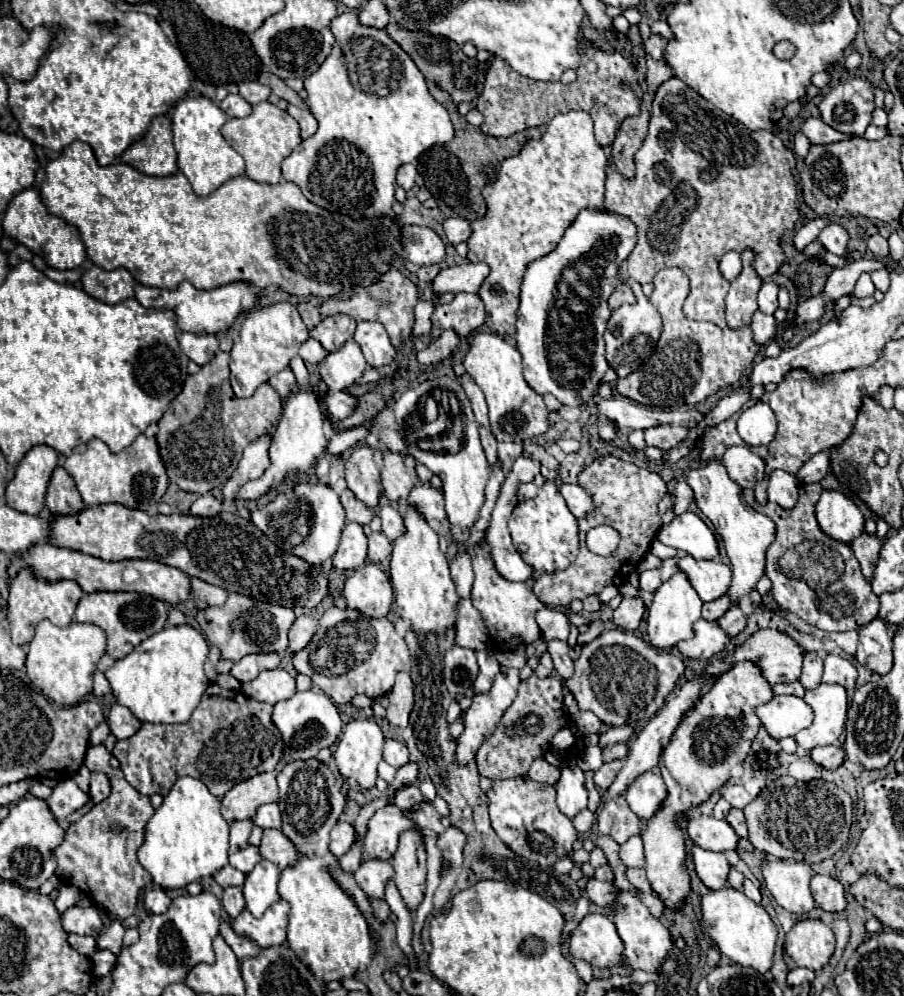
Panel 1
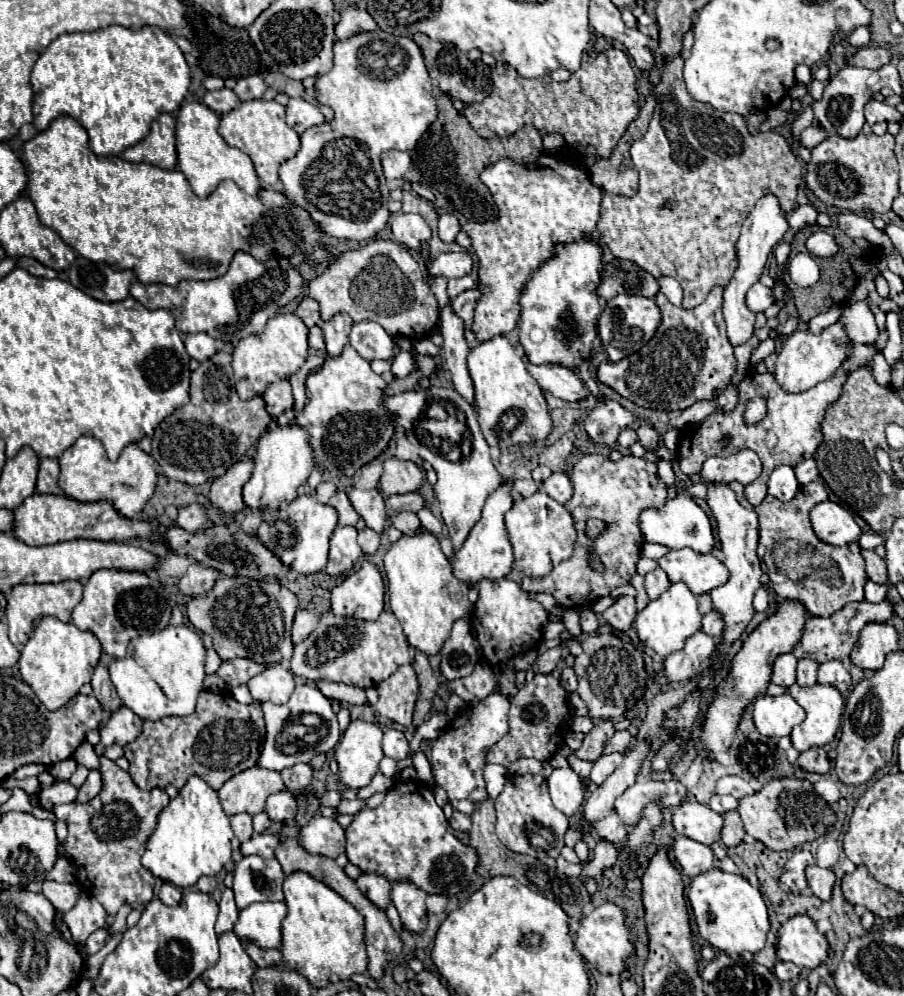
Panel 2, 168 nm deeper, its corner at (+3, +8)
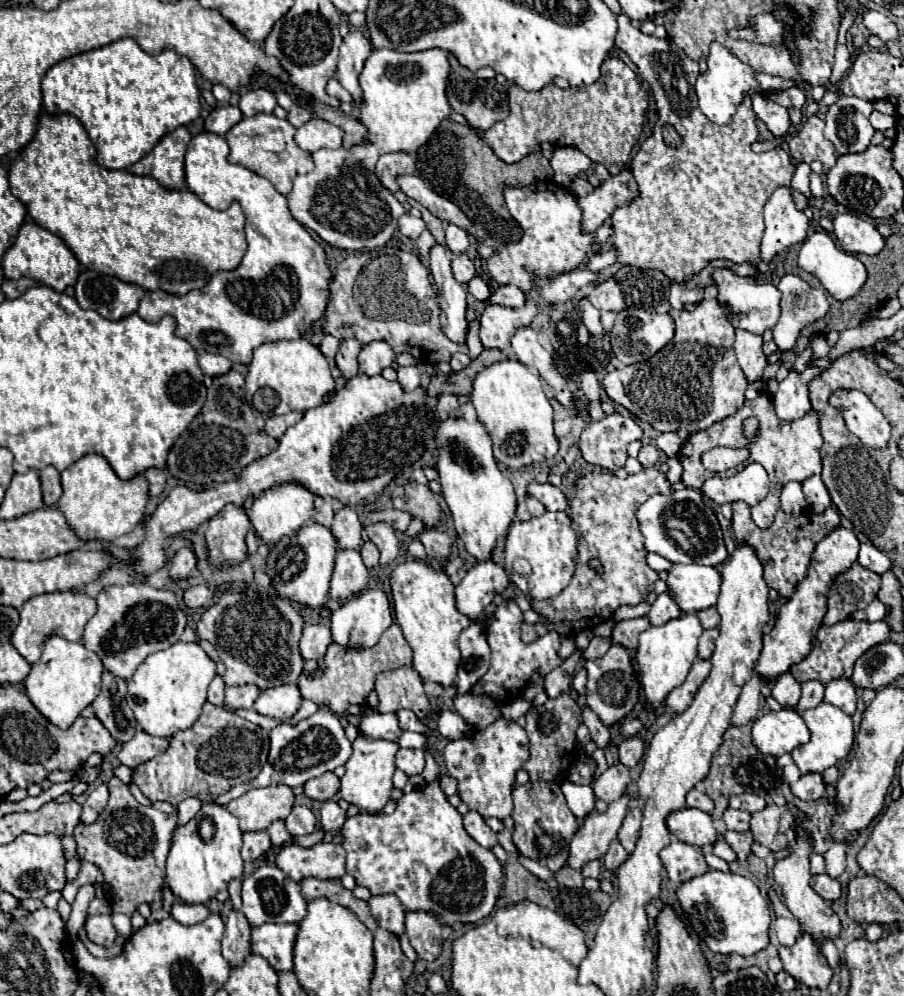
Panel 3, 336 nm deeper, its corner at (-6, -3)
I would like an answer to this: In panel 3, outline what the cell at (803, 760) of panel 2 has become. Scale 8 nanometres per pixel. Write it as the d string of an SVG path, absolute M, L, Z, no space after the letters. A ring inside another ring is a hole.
M803 774L795 784L791 784L791 794L799 800L817 800L825 796L825 784L819 774Z

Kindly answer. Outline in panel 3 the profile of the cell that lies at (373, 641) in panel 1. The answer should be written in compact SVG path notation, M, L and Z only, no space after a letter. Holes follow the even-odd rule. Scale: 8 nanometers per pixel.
M391 624L387 632L379 638L379 642L371 648L359 650L359 652L349 652L347 648L341 648L339 644L331 644L327 648L327 654L323 658L323 664L311 666L305 662L303 672L299 676L299 692L303 698L313 700L317 706L325 706L335 714L345 714L351 704L365 704L367 694L375 688L375 676L377 672L383 670L393 670L399 668L401 664L411 666L413 652L399 628L399 624Z

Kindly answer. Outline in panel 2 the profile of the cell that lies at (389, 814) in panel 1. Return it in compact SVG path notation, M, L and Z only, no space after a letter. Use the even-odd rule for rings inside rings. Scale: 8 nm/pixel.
M422 781L396 783L376 809L362 809L356 819L346 829L346 855L348 861L358 865L364 873L378 873L390 881L412 881L420 885L426 893L442 893L454 897L468 883L476 867L476 851L468 845L462 845L454 833L446 827L446 817L432 797L432 789Z

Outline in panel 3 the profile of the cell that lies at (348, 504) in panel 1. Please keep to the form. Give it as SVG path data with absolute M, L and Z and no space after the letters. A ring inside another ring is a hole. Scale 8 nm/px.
M343 506L335 512L335 520L331 524L331 532L337 540L339 550L359 550L361 540L361 522L351 506Z

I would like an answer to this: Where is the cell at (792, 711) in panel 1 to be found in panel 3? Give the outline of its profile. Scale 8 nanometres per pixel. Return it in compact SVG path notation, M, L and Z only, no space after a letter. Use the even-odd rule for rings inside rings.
M781 708L779 712L767 712L753 722L753 744L759 752L781 756L809 740L809 728L803 718L791 710Z

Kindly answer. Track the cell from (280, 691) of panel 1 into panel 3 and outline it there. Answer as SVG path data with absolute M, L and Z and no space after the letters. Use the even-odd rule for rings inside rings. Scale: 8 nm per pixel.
M285 684L285 686L263 690L255 700L253 710L257 714L287 722L291 716L295 716L299 706L301 706L301 694L297 684Z

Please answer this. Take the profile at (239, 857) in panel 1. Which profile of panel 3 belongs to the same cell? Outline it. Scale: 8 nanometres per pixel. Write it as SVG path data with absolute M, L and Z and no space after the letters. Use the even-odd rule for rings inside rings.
M319 842L311 848L287 846L277 854L275 864L295 882L303 878L341 878L345 874L345 850L333 842Z

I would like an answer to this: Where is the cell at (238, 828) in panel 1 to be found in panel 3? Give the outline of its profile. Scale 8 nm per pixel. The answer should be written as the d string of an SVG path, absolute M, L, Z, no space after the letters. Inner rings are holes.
M265 830L261 832L245 832L243 834L243 846L241 846L241 856L245 862L261 858L269 848L271 848L269 834Z

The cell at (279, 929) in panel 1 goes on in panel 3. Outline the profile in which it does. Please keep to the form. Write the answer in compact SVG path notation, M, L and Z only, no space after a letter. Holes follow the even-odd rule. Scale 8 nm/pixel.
M263 924L253 928L251 952L263 956L277 972L293 970L293 944L297 924Z

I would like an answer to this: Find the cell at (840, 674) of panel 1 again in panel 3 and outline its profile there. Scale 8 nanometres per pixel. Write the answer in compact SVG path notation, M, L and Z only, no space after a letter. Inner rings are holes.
M847 678L831 680L825 686L825 702L829 702L829 704L841 708L845 714L853 716L855 714L855 706L857 706L855 686Z

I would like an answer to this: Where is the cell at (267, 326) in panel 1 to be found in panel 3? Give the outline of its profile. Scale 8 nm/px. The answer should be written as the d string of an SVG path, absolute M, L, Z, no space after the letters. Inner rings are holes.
M305 338L289 342L269 342L259 346L253 354L253 362L249 364L249 374L245 382L245 398L249 404L253 400L253 394L263 386L269 386L279 394L279 406L271 414L287 414L293 410L305 412L317 408L323 404L325 396L335 388L325 356L319 352L317 346L313 346Z

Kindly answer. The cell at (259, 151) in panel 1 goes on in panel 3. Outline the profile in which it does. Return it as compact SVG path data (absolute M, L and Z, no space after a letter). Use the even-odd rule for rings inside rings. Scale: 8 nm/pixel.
M257 114L251 118L243 118L237 122L227 134L225 140L229 144L229 162L231 164L241 164L249 168L251 172L267 178L277 192L289 194L293 188L293 180L299 174L307 174L313 170L313 158L309 152L301 150L295 140L295 126L291 126L287 120L275 118L273 114Z

